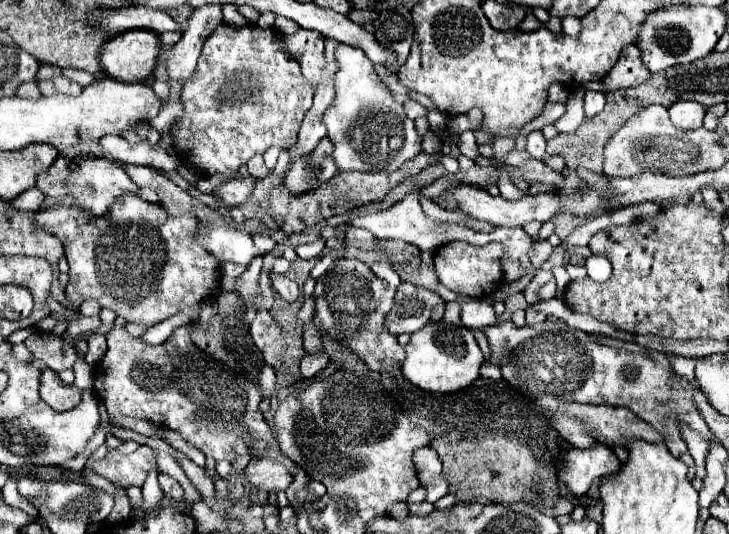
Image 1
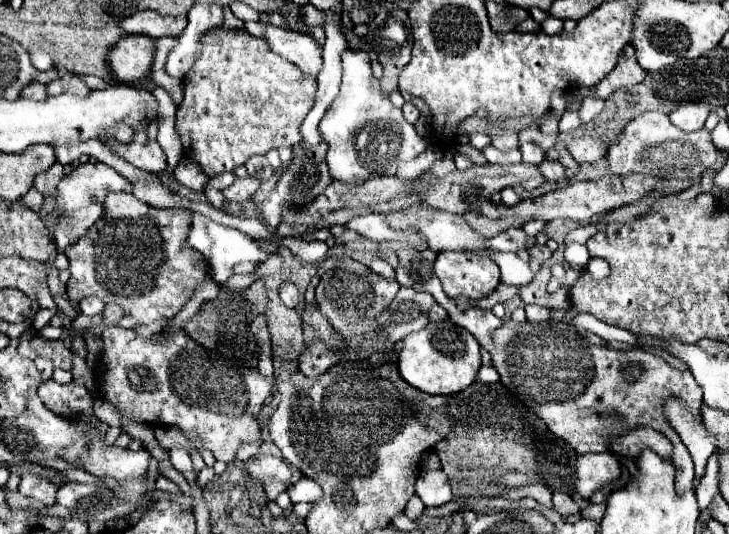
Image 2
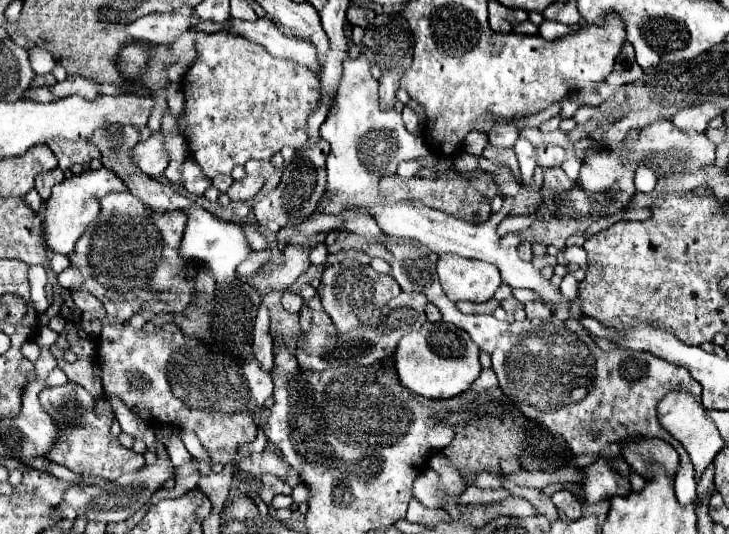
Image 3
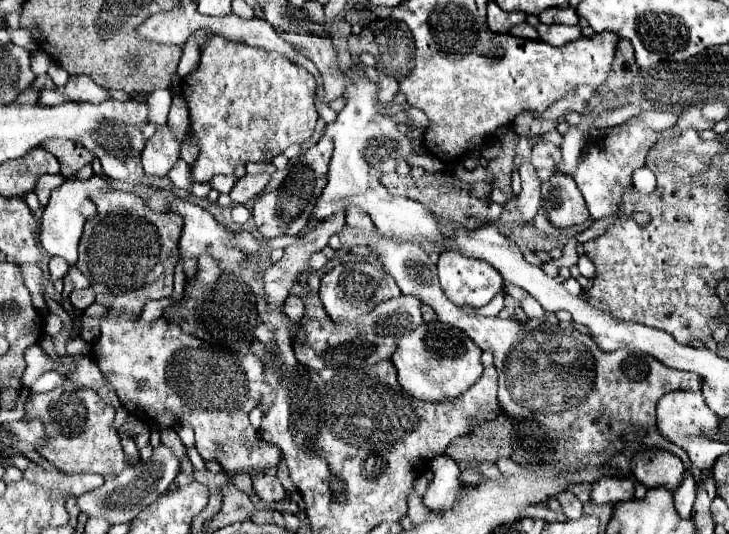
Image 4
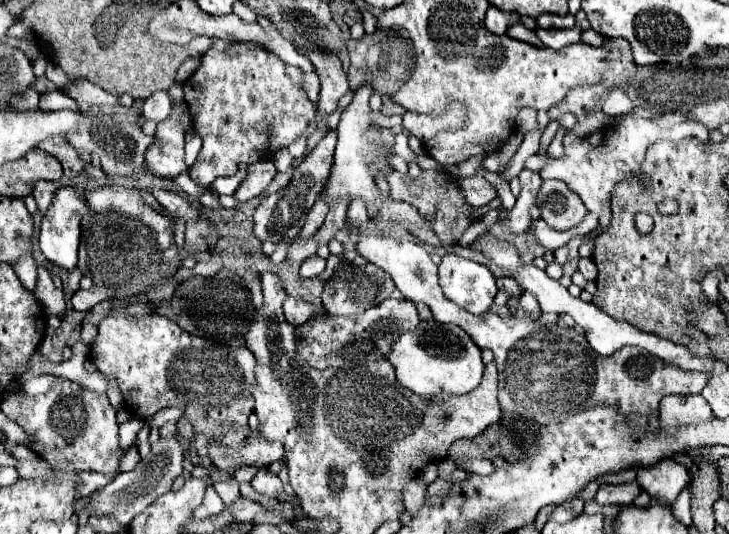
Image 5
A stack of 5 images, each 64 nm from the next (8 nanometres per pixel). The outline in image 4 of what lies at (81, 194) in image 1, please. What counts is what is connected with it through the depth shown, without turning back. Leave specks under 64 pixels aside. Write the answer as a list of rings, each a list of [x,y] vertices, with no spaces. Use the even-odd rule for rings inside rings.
[[[92,176],[88,180],[66,180],[60,188],[56,188],[50,196],[50,202],[42,214],[40,220],[40,246],[50,256],[60,256],[68,262],[68,266],[76,264],[78,258],[78,240],[82,236],[84,222],[96,214],[96,206],[92,202],[92,196],[98,192],[106,192],[110,188],[110,182],[102,176]]]

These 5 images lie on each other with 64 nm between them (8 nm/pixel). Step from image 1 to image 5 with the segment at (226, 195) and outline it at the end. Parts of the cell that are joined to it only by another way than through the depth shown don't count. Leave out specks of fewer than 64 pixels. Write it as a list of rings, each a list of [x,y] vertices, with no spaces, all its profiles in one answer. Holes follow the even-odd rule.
[[[270,172],[252,174],[252,176],[256,176],[256,178],[246,178],[246,180],[238,186],[238,190],[236,190],[236,194],[234,194],[234,198],[236,198],[238,202],[246,202],[246,200],[250,200],[250,198],[260,196],[260,194],[268,188],[268,184],[272,182],[272,178],[274,178],[274,174],[270,174]]]

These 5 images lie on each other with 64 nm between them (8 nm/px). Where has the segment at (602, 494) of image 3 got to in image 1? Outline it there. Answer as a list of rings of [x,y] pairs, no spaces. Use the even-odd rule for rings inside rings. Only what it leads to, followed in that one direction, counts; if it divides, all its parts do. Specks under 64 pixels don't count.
[[[596,444],[590,450],[570,448],[564,454],[564,468],[560,480],[574,496],[584,496],[594,480],[620,472],[618,456],[604,444]]]

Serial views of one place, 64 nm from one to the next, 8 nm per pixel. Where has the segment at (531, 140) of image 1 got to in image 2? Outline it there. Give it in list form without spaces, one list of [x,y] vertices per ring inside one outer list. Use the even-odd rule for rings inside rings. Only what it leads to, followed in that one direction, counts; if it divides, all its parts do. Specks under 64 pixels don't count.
[[[532,142],[520,144],[520,152],[522,152],[522,164],[526,166],[538,166],[544,160],[544,150]]]

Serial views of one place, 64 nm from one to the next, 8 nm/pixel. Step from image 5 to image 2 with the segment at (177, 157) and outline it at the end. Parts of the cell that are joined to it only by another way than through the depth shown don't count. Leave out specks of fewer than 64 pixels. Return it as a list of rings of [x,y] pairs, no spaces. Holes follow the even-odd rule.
[[[148,140],[144,144],[140,144],[140,142],[130,142],[130,144],[110,142],[110,148],[120,158],[124,158],[126,162],[130,162],[132,166],[136,166],[144,172],[162,174],[166,170],[166,154],[156,140]]]

